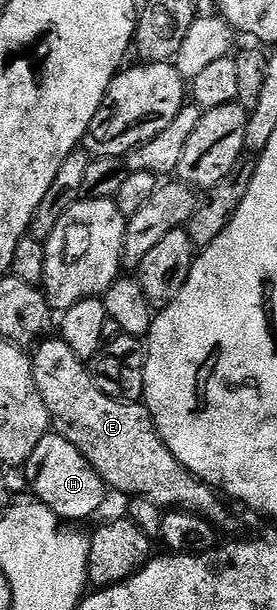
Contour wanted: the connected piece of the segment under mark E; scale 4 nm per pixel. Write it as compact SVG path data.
M52 337L37 343L32 361L36 388L44 400L44 408L48 408L50 413L53 433L64 436L68 444L76 444L84 460L88 460L88 464L96 468L96 472L111 491L119 490L130 498L152 500L152 504L162 507L163 511L183 510L189 514L199 514L202 518L213 522L219 531L227 530L230 536L237 535L234 533L238 530L238 522L226 511L227 503L220 497L219 491L207 486L193 474L189 474L184 464L180 464L180 460L172 456L172 452L154 429L154 418L150 414L150 409L142 402L119 402L116 398L109 398L100 388L96 388L87 363L79 360L76 352L72 352L72 348L68 348L68 344L64 344L61 337Z

